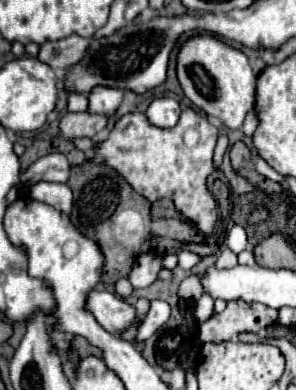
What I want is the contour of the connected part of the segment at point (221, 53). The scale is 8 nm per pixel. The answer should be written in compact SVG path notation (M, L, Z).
M213 34L187 38L177 54L177 78L185 96L209 116L217 116L227 128L241 128L245 114L255 106L255 74L247 56Z

